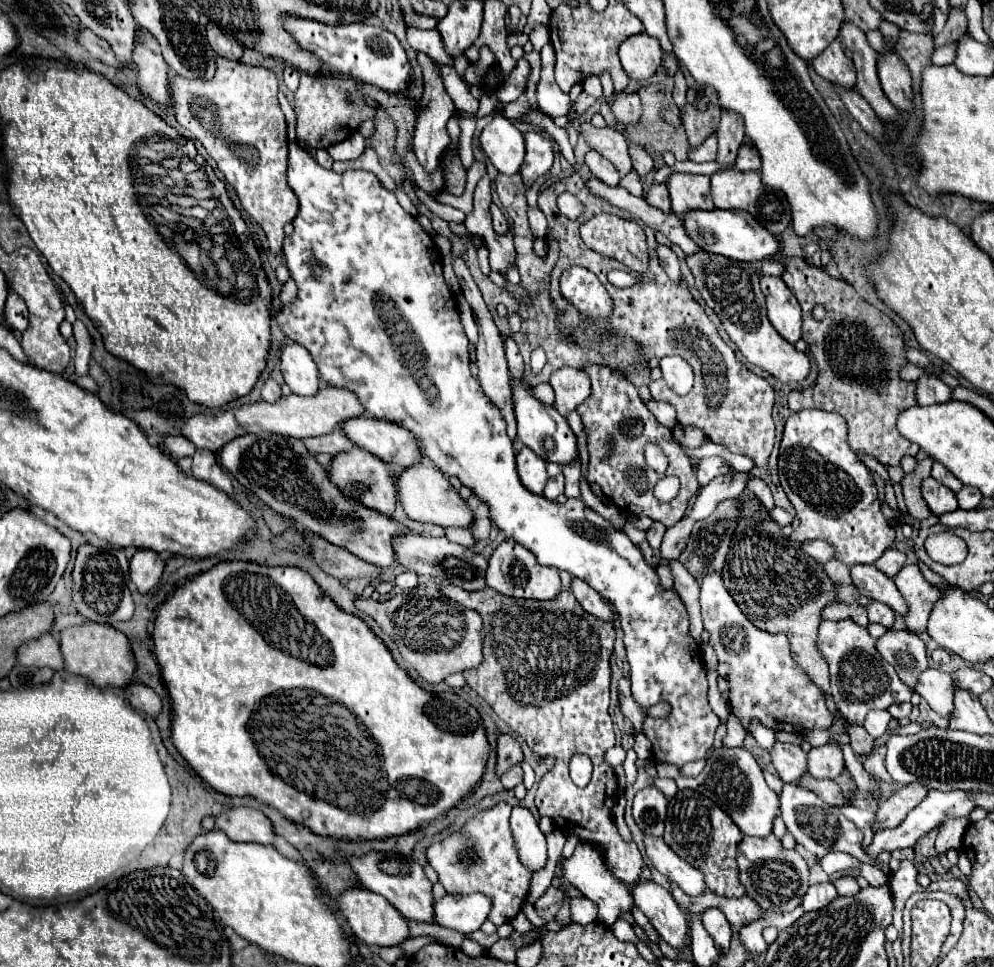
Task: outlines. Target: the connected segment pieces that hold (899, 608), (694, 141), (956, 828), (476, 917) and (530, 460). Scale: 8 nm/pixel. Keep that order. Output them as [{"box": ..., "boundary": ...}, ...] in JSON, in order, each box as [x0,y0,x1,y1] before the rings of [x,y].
[{"box":[852,565,908,615],"boundary":[[[852,565],[852,579],[862,595],[886,603],[898,615],[908,613],[908,605],[904,603],[904,597],[900,595],[894,579],[884,575],[874,565]]]},{"box":[682,103,720,147],"boundary":[[[710,103],[706,111],[696,111],[692,105],[686,105],[682,111],[682,123],[688,135],[690,147],[702,145],[708,135],[716,133],[718,121],[720,121],[720,107]]]},{"box":[936,817,970,853],"boundary":[[[948,817],[938,827],[938,839],[936,839],[936,851],[944,853],[948,849],[960,849],[962,837],[966,833],[970,819],[968,817]]]},{"box":[434,893,492,933],"boundary":[[[484,893],[446,895],[434,903],[436,923],[460,933],[478,931],[492,909],[492,899]]]},{"box":[516,447,548,495],"boundary":[[[522,447],[516,453],[516,471],[520,483],[532,491],[534,495],[542,495],[544,483],[548,479],[546,475],[546,461],[536,457],[534,451],[528,451],[528,447]]]}]

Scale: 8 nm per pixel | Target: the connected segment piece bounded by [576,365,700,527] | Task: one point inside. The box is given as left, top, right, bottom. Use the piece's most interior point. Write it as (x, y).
(618, 425)

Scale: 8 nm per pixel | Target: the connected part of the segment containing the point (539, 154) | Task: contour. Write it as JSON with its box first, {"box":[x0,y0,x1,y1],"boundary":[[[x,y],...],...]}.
{"box":[520,131,554,187],"boundary":[[[528,131],[524,133],[526,137],[526,159],[520,169],[526,187],[530,187],[540,175],[548,173],[554,161],[554,147],[550,139],[540,135],[538,131]]]}

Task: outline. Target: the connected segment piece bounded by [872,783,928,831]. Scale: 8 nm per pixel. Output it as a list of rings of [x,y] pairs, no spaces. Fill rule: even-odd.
[[[910,783],[898,789],[892,797],[888,797],[884,803],[878,805],[878,811],[872,823],[872,831],[900,825],[904,817],[908,815],[908,811],[912,811],[912,807],[916,807],[924,799],[926,793],[928,789],[920,783]]]

